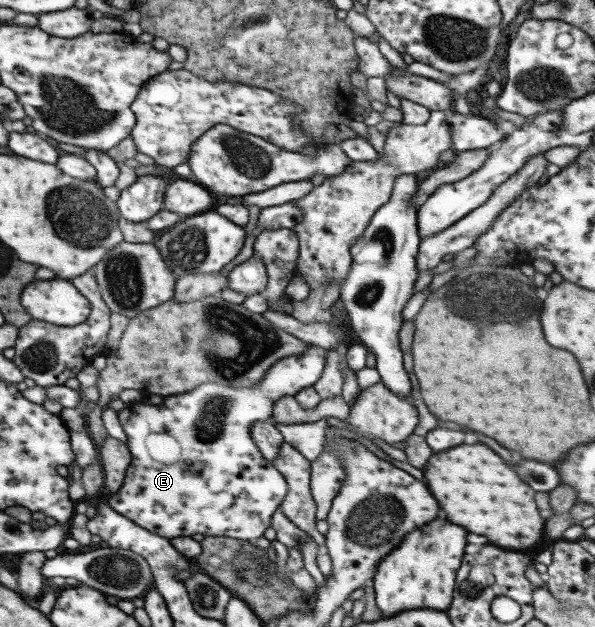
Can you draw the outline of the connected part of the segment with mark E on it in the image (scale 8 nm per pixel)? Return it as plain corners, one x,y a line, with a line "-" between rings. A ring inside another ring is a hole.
307,345
304,353
300,356
288,356
278,359
264,374
262,380
250,388
230,388
229,386
220,386
205,382
190,391
182,394
174,394
163,397
162,403
158,405
148,405
143,402
132,402
126,404
123,409
117,412
117,419
126,436
126,446
130,453
130,464
126,467
122,485
116,493
112,493
107,499
107,505
122,514
124,518
130,519
134,524
146,528
148,532
157,534
162,538
172,539
180,536
192,536
192,534
202,534
206,536
224,536
244,541
253,541
260,538
265,528
268,528
272,513
279,508
284,495
286,494
287,485
284,477
273,466
271,461
266,460
256,445
250,438
249,428
254,421
270,421
271,408
274,401
280,397
293,397
295,392
301,388
312,387
319,379
325,358
320,354
320,348

